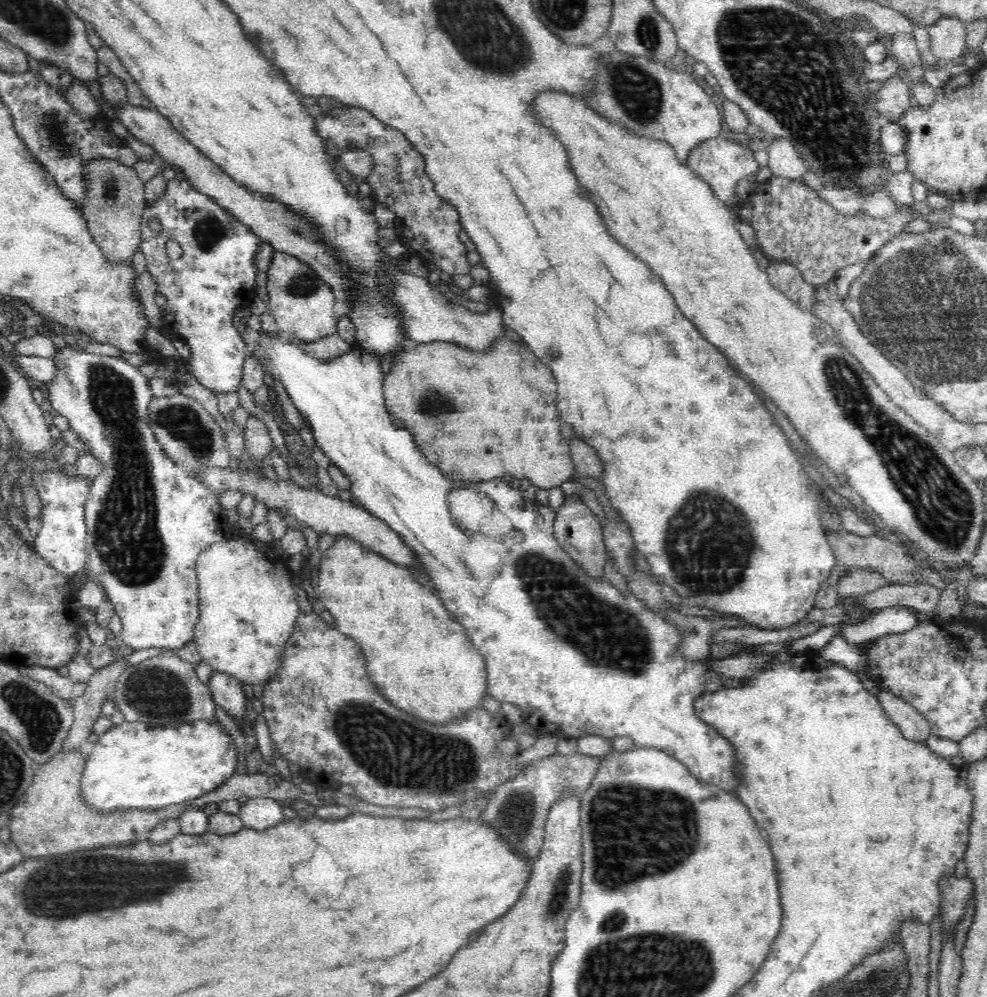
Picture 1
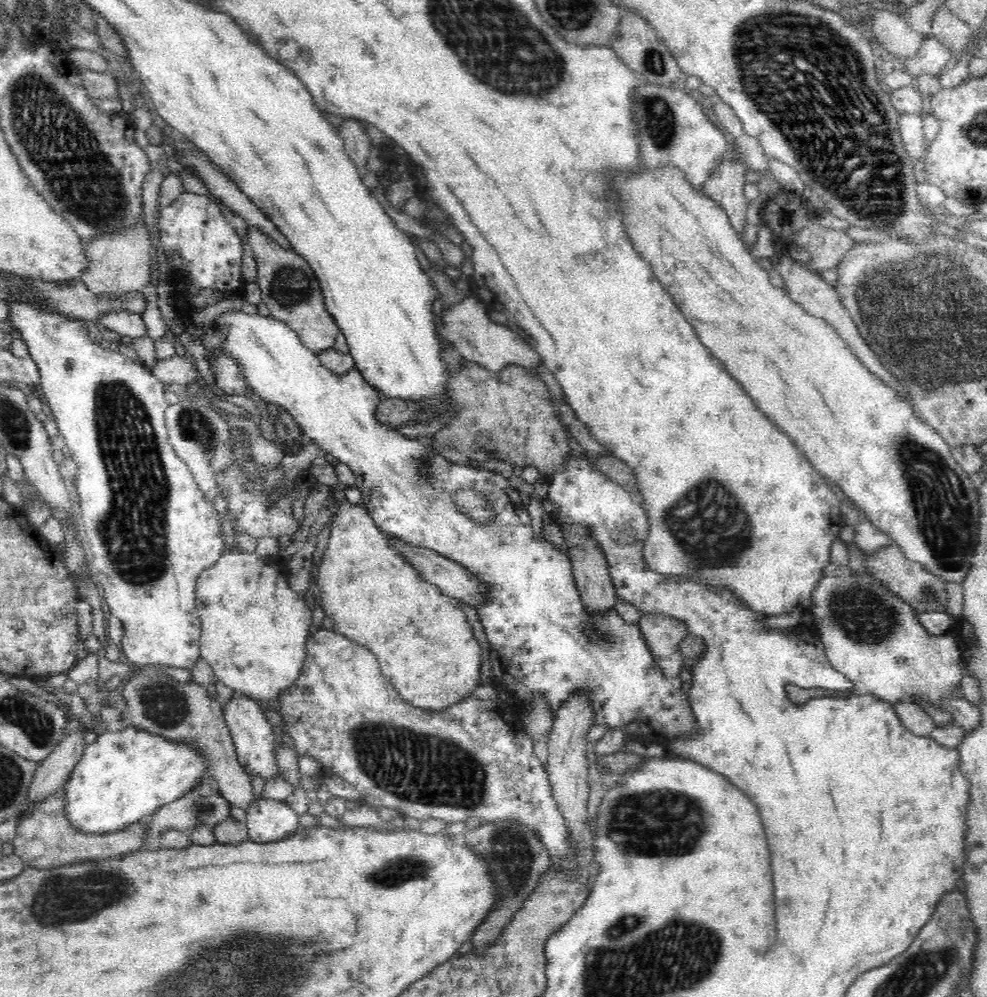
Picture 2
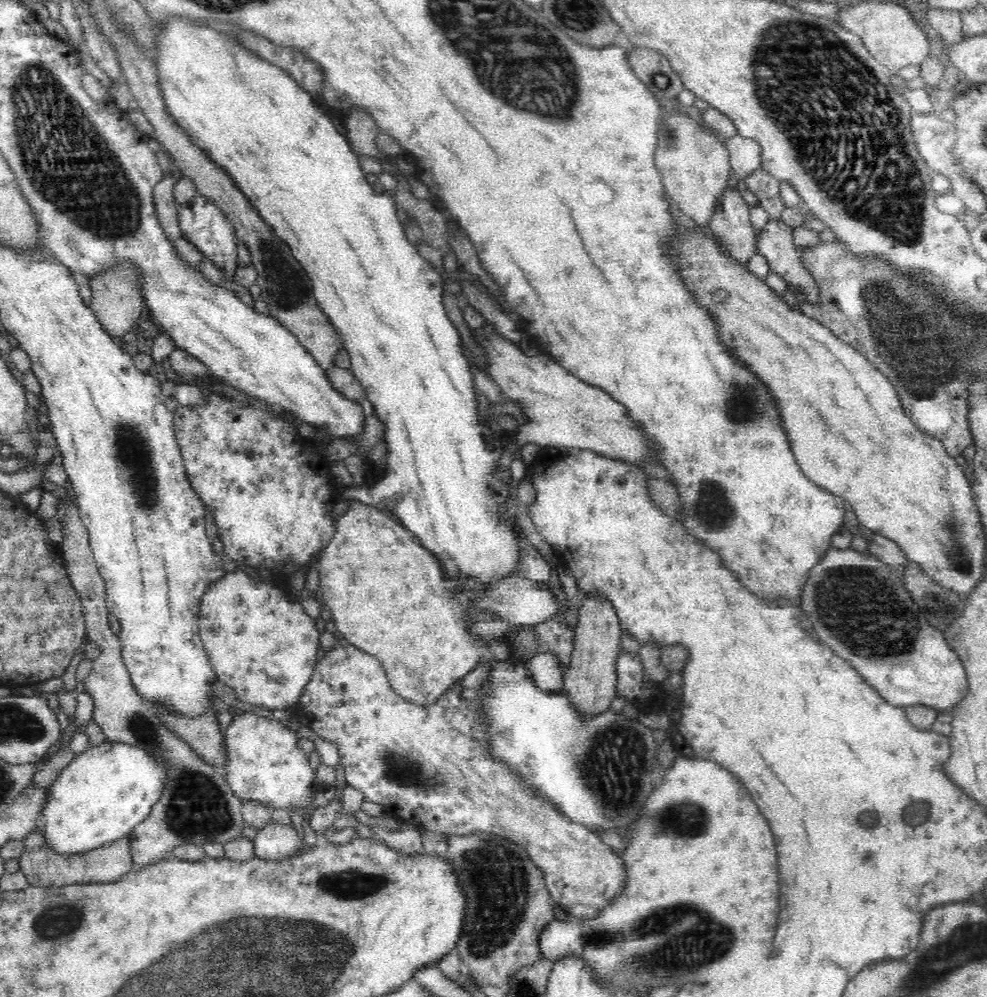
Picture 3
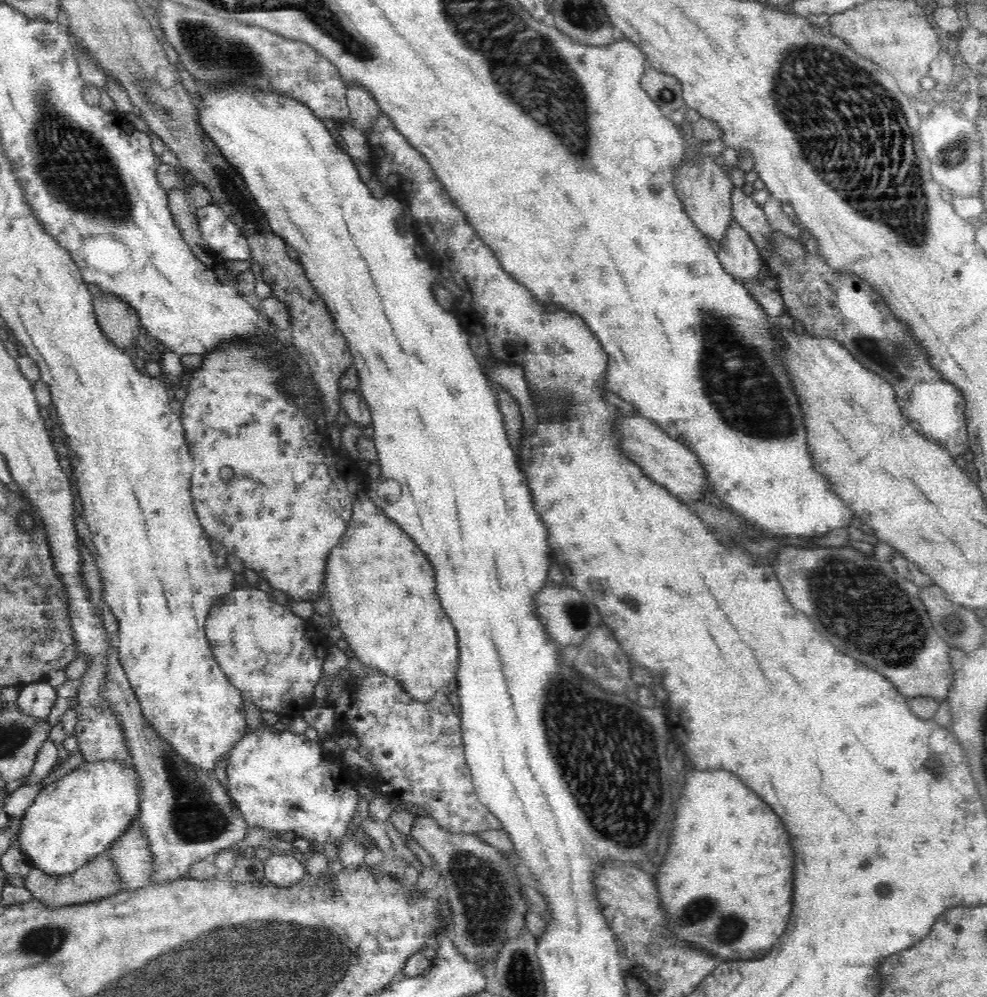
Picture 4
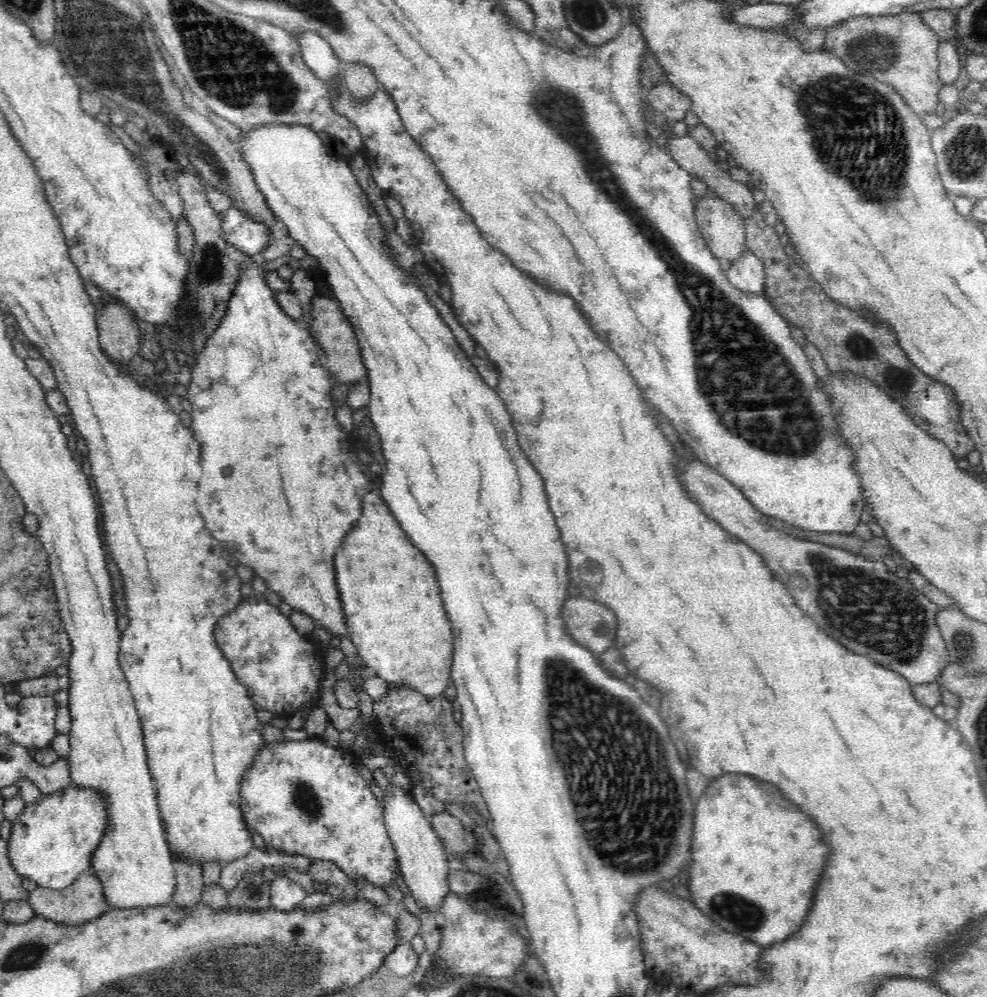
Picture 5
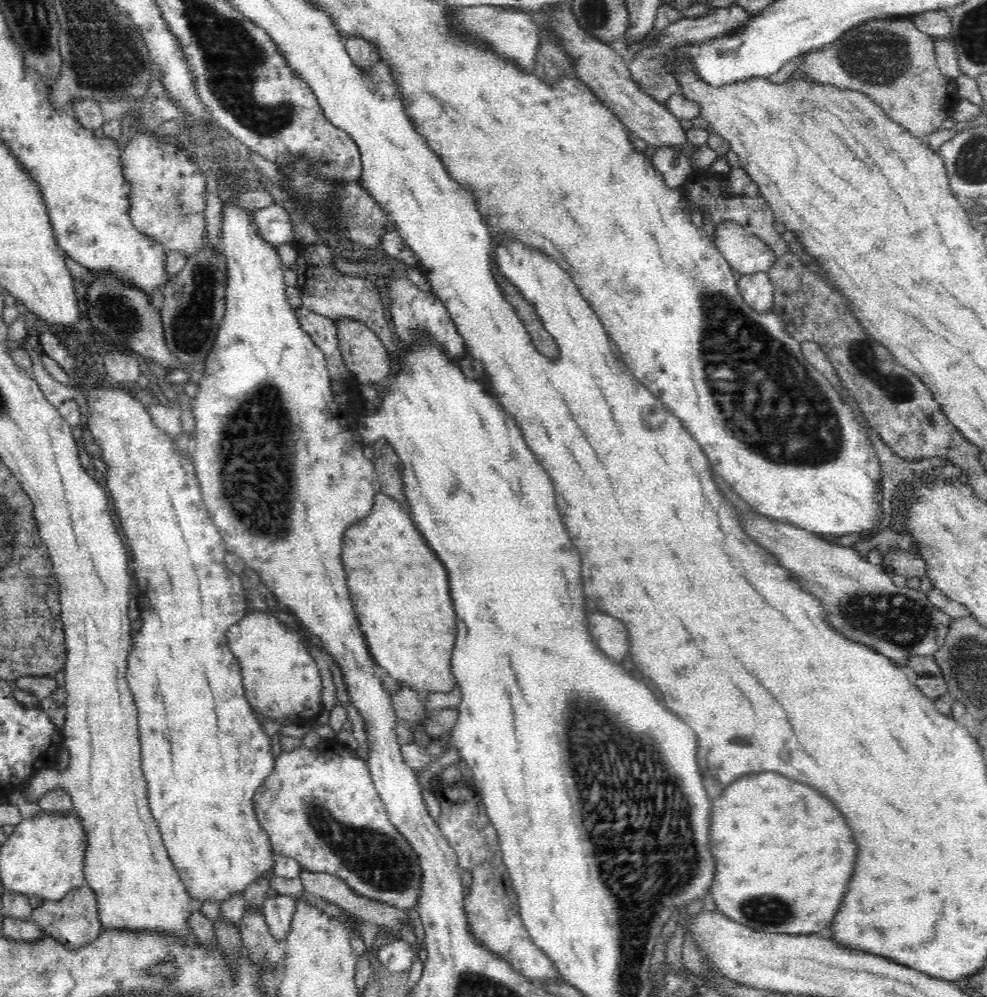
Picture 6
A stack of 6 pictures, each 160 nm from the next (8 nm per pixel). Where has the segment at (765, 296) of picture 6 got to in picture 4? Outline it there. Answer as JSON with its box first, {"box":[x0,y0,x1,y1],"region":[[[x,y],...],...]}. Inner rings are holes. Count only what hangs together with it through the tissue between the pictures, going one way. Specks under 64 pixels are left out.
{"box":[717,220,765,284],"region":[[[734,220],[719,244],[717,253],[726,273],[734,277],[740,284],[746,284],[759,277],[765,262],[758,252],[757,244]]]}

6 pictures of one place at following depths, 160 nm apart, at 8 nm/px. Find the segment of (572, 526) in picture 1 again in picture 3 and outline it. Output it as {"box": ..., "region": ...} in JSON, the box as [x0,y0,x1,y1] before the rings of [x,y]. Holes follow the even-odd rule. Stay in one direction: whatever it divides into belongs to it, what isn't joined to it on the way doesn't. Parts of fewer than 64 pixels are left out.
{"box":[563,595,622,714],"region":[[[590,595],[581,603],[570,664],[563,673],[563,687],[577,710],[585,714],[600,714],[610,708],[618,692],[616,663],[617,656],[622,653],[620,621],[612,603],[600,595]]]}

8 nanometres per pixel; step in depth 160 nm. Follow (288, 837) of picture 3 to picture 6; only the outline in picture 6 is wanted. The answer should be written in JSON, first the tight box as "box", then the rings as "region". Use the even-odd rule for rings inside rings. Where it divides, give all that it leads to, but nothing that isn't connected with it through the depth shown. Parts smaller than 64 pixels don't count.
{"box":[263,896,297,944],"region":[[[278,896],[268,898],[264,902],[263,916],[270,935],[284,944],[293,920],[297,906],[297,899],[292,896]]]}

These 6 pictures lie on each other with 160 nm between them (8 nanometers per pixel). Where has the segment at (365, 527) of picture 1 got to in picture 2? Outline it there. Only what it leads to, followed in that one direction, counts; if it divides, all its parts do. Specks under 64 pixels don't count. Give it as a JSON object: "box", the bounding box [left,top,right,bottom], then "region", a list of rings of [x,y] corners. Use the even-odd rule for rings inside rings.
{"box":[389,535,493,611],"region":[[[389,535],[389,538],[393,540],[393,545],[398,549],[400,555],[404,555],[414,568],[418,569],[418,572],[422,575],[422,578],[430,584],[436,584],[438,588],[446,595],[464,602],[468,606],[474,608],[476,611],[487,605],[493,598],[491,598],[491,584],[485,580],[481,580],[469,572],[467,568],[464,568],[461,564],[458,564],[455,560],[450,560],[432,550],[426,548],[411,548],[408,543]]]}

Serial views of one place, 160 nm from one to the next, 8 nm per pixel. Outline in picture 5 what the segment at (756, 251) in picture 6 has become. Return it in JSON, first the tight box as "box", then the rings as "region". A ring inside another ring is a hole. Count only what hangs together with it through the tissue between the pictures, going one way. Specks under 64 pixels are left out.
{"box":[694,191,751,262],"region":[[[710,191],[699,201],[696,198],[694,198],[694,201],[699,229],[716,258],[726,258],[726,260],[734,262],[740,260],[746,253],[751,252],[747,247],[745,222],[735,210],[733,204],[727,203]]]}

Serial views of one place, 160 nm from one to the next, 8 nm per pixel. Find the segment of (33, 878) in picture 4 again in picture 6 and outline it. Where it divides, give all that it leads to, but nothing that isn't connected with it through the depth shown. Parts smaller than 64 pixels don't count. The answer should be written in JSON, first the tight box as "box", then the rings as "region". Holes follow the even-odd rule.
{"box":[32,884,104,949],"region":[[[86,884],[81,887],[72,889],[66,898],[60,901],[44,901],[42,906],[36,908],[32,912],[33,922],[40,928],[40,931],[45,936],[49,938],[54,938],[57,942],[64,945],[68,949],[79,949],[84,945],[98,940],[102,933],[104,932],[100,925],[99,911],[97,908],[97,897],[96,893],[92,891],[92,888],[88,887]]]}

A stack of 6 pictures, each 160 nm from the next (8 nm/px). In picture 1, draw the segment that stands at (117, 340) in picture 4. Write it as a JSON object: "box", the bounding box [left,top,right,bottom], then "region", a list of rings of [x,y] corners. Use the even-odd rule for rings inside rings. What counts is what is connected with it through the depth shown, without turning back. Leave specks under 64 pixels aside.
{"box":[84,161,147,265],"region":[[[94,161],[88,168],[88,190],[85,200],[84,217],[86,226],[94,242],[102,249],[104,257],[110,263],[132,265],[134,255],[141,250],[142,233],[141,220],[147,207],[145,184],[134,168],[120,165],[118,161]]]}

